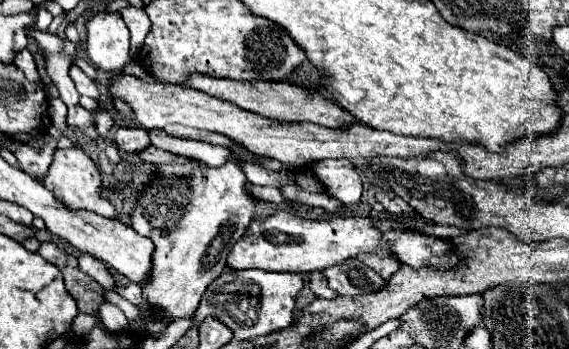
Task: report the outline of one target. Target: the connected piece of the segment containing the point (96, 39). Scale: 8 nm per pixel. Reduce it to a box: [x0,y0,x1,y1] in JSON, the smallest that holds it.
[87,20,133,72]

